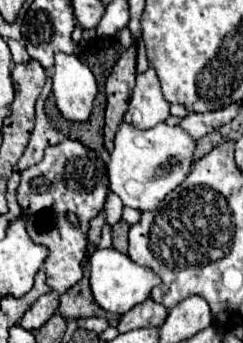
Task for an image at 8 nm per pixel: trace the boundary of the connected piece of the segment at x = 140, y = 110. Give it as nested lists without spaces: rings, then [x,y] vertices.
[[[148,68],[144,74],[136,76],[134,96],[128,104],[128,112],[124,120],[138,128],[152,128],[154,124],[166,120],[170,116],[170,102],[162,96],[158,76],[154,68]]]

